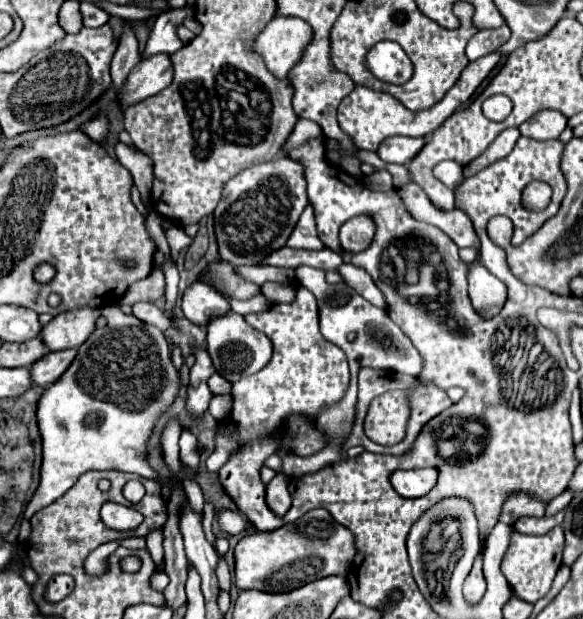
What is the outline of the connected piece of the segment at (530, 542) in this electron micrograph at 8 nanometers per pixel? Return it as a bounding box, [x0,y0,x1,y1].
[501,526,564,603]

